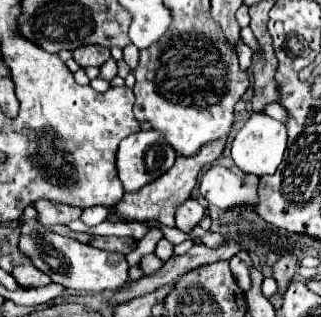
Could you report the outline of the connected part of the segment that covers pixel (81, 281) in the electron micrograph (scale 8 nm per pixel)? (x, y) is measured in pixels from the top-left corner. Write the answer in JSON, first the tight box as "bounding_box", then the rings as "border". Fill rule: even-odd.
{"bounding_box":[19,206,127,292],"border":[[[27,206],[21,218],[21,234],[19,234],[19,252],[35,264],[41,272],[47,272],[53,282],[63,284],[65,288],[73,290],[85,290],[85,292],[103,292],[103,290],[115,290],[125,284],[127,280],[127,262],[123,254],[105,252],[99,248],[93,248],[89,244],[77,242],[69,236],[61,236],[57,232],[45,230],[45,226],[37,220],[37,210],[33,206]]]}

